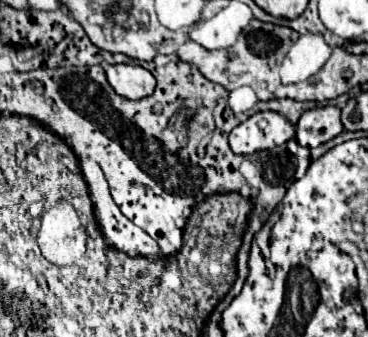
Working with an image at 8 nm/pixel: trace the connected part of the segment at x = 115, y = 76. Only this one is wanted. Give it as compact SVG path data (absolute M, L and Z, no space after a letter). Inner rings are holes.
M110 64L106 66L106 78L116 94L128 100L140 100L144 96L150 96L156 84L154 76L146 68L134 64Z

